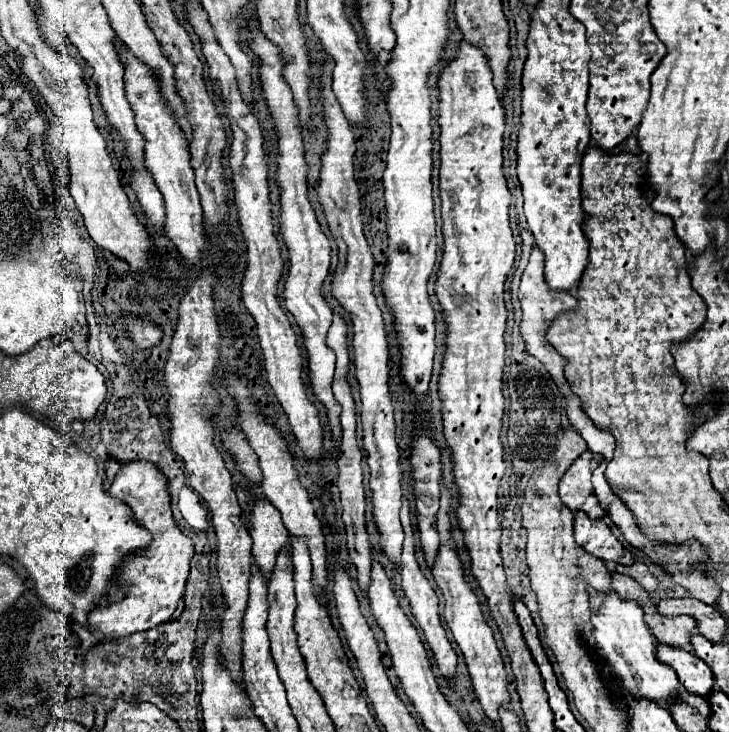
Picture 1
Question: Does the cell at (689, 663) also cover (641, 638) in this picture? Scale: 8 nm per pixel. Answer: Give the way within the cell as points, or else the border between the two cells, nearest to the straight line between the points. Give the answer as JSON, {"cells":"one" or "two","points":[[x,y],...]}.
{"cells":"two","points":[[656,641],[656,657],[659,659],[659,662],[667,664],[667,666],[670,666],[675,671],[681,688]]}

